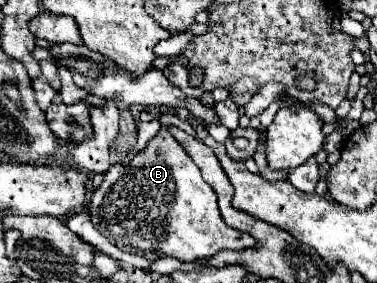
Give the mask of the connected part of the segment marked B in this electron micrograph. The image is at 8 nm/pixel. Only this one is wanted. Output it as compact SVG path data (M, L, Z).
M161 128L133 162L115 162L101 186L91 194L91 224L119 250L147 260L171 256L179 262L211 258L219 250L243 250L255 246L255 238L229 228L219 212L217 196L203 180L185 148Z

